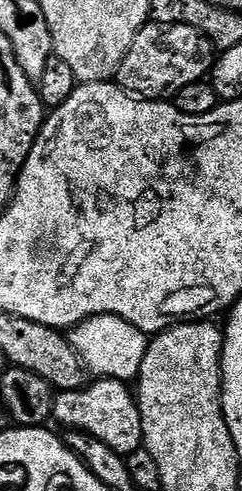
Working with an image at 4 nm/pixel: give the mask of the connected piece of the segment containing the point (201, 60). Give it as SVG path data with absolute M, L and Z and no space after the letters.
M147 25L136 33L128 57L120 65L117 86L146 101L166 101L184 85L203 82L213 72L216 52L212 41L198 31L167 29L161 25Z

